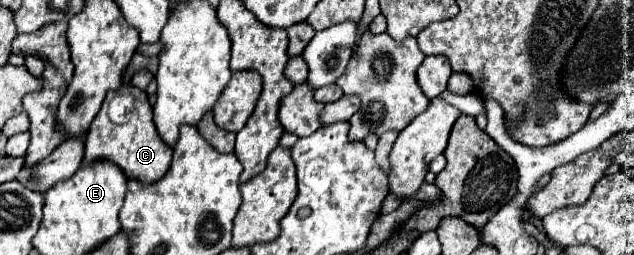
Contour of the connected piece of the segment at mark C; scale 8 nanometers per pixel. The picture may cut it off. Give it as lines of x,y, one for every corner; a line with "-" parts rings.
123,85
119,89
119,93
123,95
133,95
135,97
135,107
137,107
137,115
133,115
131,121
127,121
127,125
115,125
109,117
107,111
103,111
107,107
109,97
105,99
101,111
97,113
97,117
91,123
91,129
85,137
85,159
83,163
93,163
93,161
111,161
117,167
121,167
121,171
129,177
129,179
137,179
141,183
157,183
169,169
171,165
171,155
173,149
167,147
153,123
153,111
151,105
147,101
147,93
133,87
133,85

